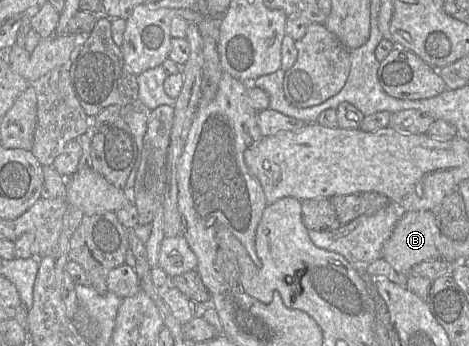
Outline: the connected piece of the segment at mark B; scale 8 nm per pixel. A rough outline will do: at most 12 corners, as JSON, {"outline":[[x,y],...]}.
{"outline":[[408,211],[382,256],[399,274],[439,259],[436,211]]}

